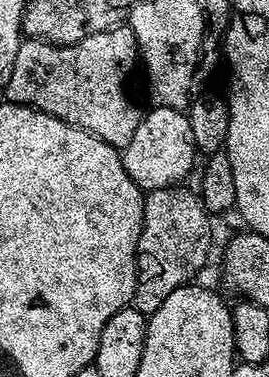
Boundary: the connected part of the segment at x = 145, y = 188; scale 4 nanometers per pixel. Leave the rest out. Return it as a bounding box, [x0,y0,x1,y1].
[121,105,199,193]

